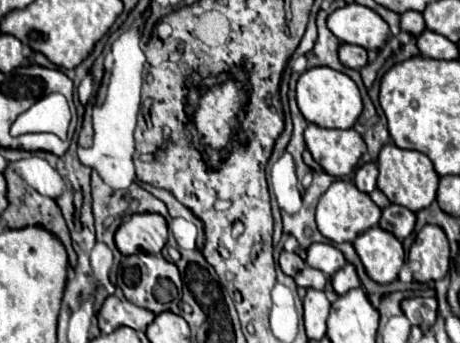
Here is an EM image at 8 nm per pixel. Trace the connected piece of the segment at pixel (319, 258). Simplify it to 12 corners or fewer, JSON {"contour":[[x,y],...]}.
{"contour":[[313,243],[305,259],[311,267],[333,275],[345,265],[331,243]]}

